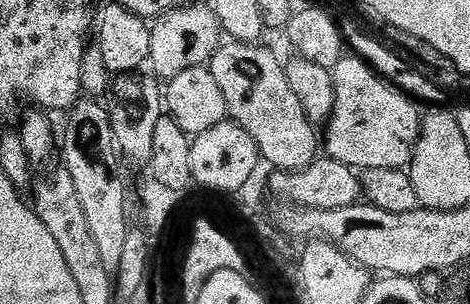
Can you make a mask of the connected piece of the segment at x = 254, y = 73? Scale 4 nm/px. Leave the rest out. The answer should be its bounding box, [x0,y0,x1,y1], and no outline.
[209,43,321,172]

